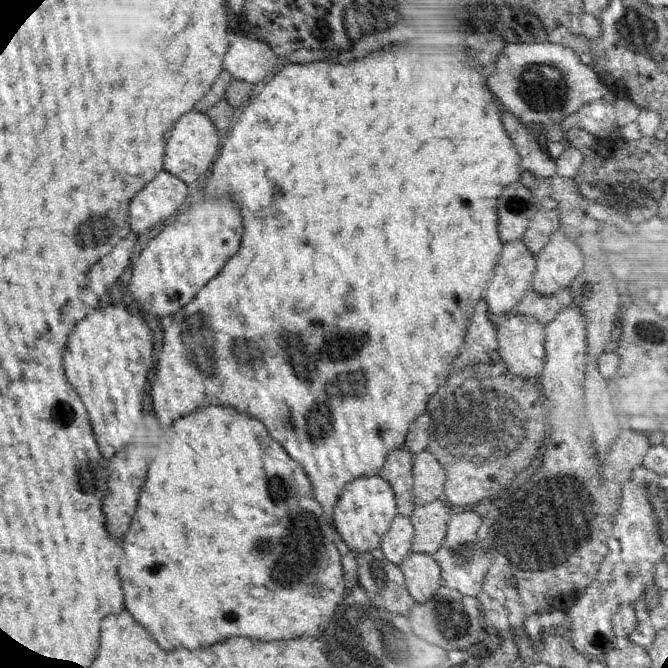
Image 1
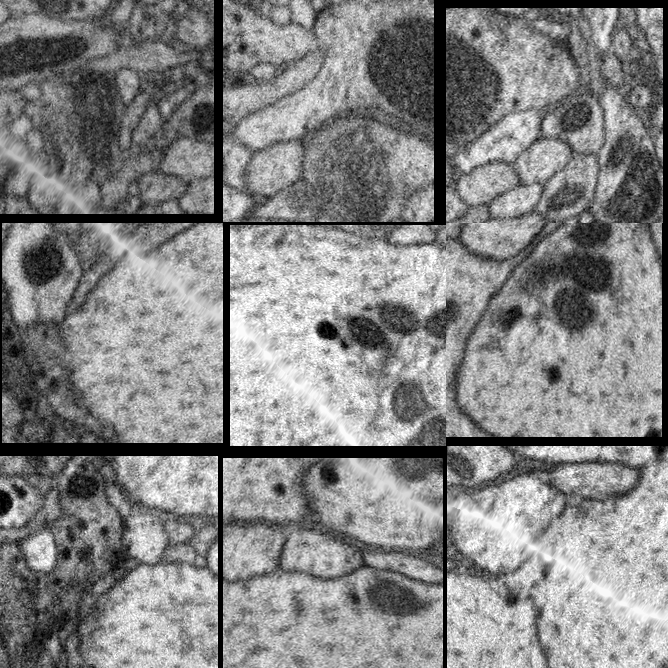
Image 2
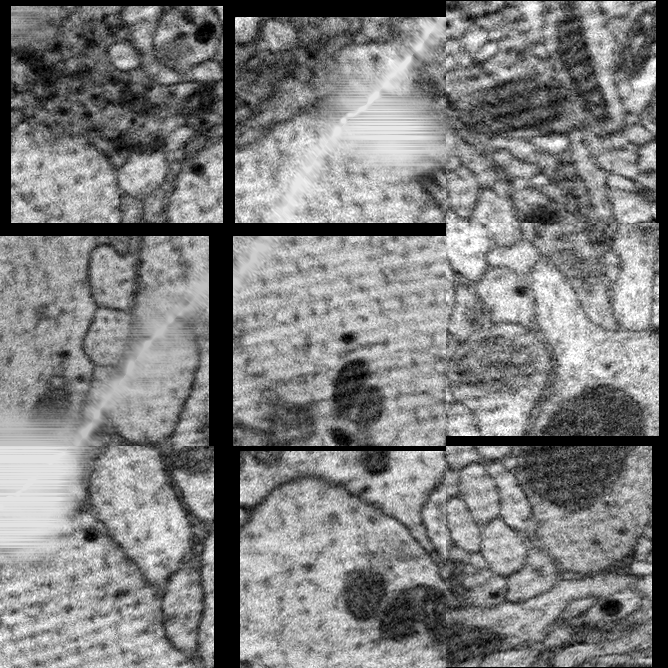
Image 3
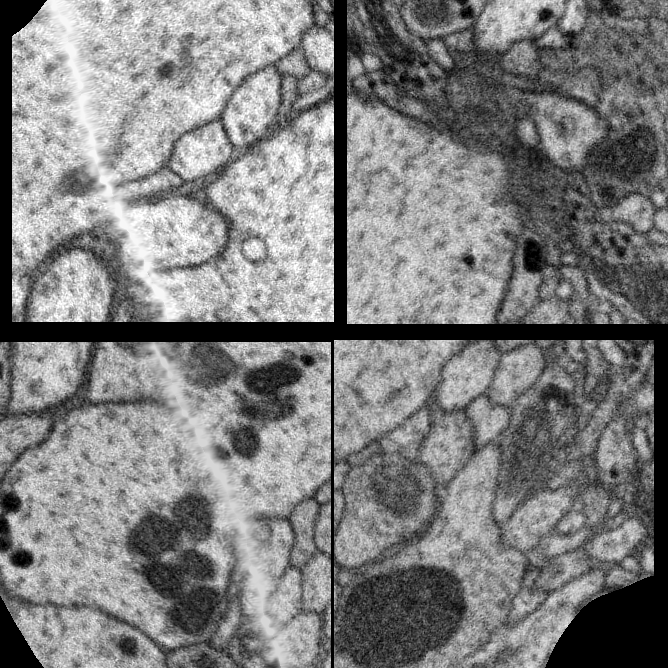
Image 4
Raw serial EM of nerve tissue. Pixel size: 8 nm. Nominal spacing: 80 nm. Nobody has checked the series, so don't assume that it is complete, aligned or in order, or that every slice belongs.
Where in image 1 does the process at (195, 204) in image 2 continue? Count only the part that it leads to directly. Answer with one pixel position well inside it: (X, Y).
(509, 285)

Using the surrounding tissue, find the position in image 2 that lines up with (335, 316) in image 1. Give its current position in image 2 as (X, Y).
(334, 338)

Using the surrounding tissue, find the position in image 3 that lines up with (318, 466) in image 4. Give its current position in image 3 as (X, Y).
(431, 433)

